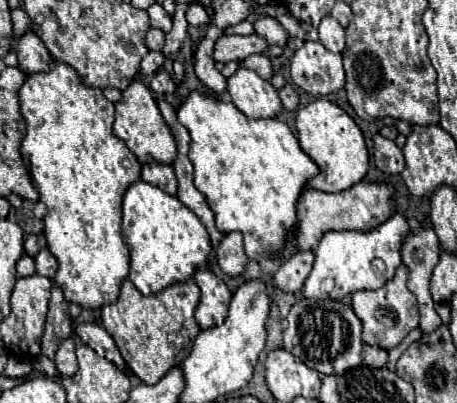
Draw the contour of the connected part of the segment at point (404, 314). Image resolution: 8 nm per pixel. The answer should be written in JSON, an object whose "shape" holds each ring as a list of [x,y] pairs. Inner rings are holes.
{"shape":[[[402,264],[396,268],[396,274],[392,280],[388,280],[378,290],[360,290],[352,294],[352,308],[356,316],[362,320],[362,340],[370,346],[378,346],[384,350],[390,350],[398,346],[406,334],[418,326],[418,306],[416,296],[406,288],[408,268]]]}

